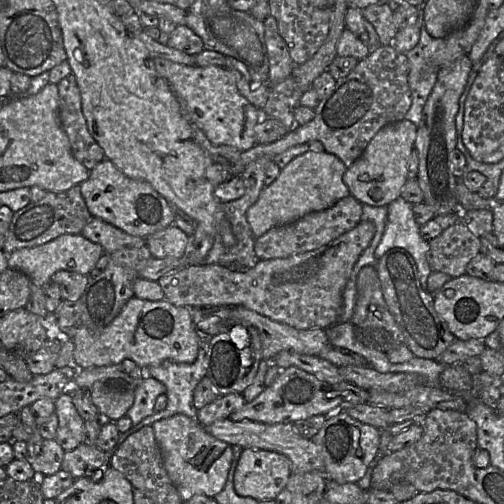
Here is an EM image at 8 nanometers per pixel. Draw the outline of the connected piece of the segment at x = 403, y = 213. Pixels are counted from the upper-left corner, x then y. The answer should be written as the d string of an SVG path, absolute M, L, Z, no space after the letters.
M402 196L387 206L385 231L374 255L379 260L392 248L406 250L416 263L421 288L427 291L428 277L433 272L426 259L429 241L421 237L420 226L414 219L413 206Z

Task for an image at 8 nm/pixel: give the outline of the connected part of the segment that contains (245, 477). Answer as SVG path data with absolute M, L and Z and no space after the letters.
M242 449L234 472L234 490L238 496L258 502L274 500L285 488L291 474L290 461L283 454Z

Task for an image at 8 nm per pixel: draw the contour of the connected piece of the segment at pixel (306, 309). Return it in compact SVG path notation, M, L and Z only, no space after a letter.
M362 221L350 231L318 249L288 258L259 260L253 268L244 272L231 271L218 264L186 265L162 276L157 282L165 294L165 300L175 306L189 309L243 306L296 329L327 329L339 323L345 287L353 267L370 245L374 234L375 225L370 221Z

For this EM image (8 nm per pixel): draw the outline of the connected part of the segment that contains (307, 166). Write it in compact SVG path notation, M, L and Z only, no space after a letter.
M306 152L295 157L280 171L270 185L265 186L257 199L246 211L246 219L255 238L271 228L292 223L305 215L333 207L339 200L350 195L343 181L347 168L335 155L323 152Z

